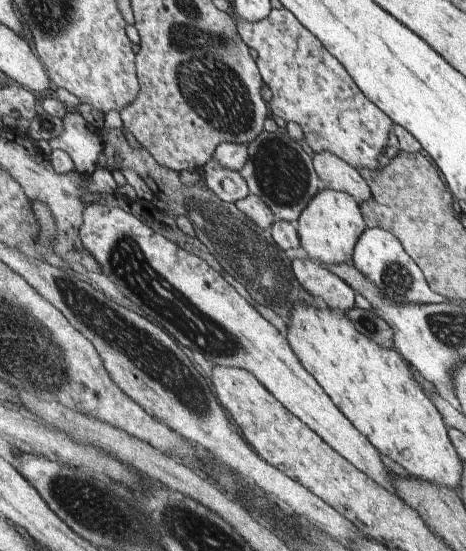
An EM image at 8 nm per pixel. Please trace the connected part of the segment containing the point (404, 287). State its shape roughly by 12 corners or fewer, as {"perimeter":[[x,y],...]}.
{"perimeter":[[365,227],[355,267],[391,301],[448,303],[386,229]]}

